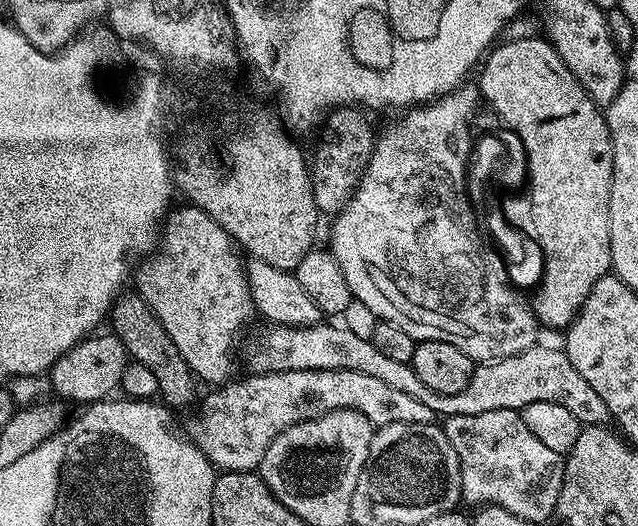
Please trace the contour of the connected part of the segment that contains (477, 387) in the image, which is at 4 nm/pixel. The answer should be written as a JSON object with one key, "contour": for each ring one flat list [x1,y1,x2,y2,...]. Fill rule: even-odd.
{"contour":[[342,324,336,326,277,326,268,325,267,338,259,342,259,347,251,354,254,369,259,372,289,372,290,370,352,370,365,372,376,380,398,388,399,391,421,400,421,404,433,408,436,416,477,416,477,412,494,410,523,411,529,404,548,402,561,404,561,408,573,412,583,426,602,426,612,421,613,415,605,408,605,400,593,392,593,388,573,368,566,349,554,350,551,346,536,344,519,354,497,358,493,362,480,362,473,376,461,392,442,394,417,380,417,372,410,362,393,360,385,356,371,340,361,340,361,336,349,332]]}

